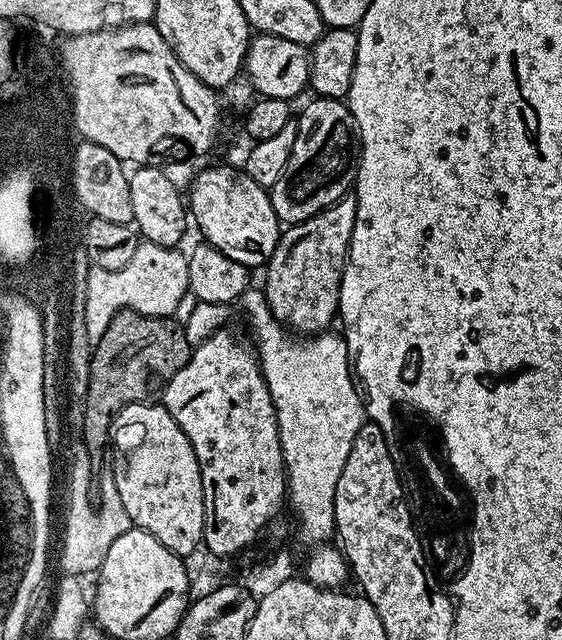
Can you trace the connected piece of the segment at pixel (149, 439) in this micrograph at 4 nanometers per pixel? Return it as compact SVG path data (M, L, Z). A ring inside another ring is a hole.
M163 403L126 406L114 418L110 437L112 480L135 527L148 532L176 556L188 555L204 543L202 474L194 446Z

